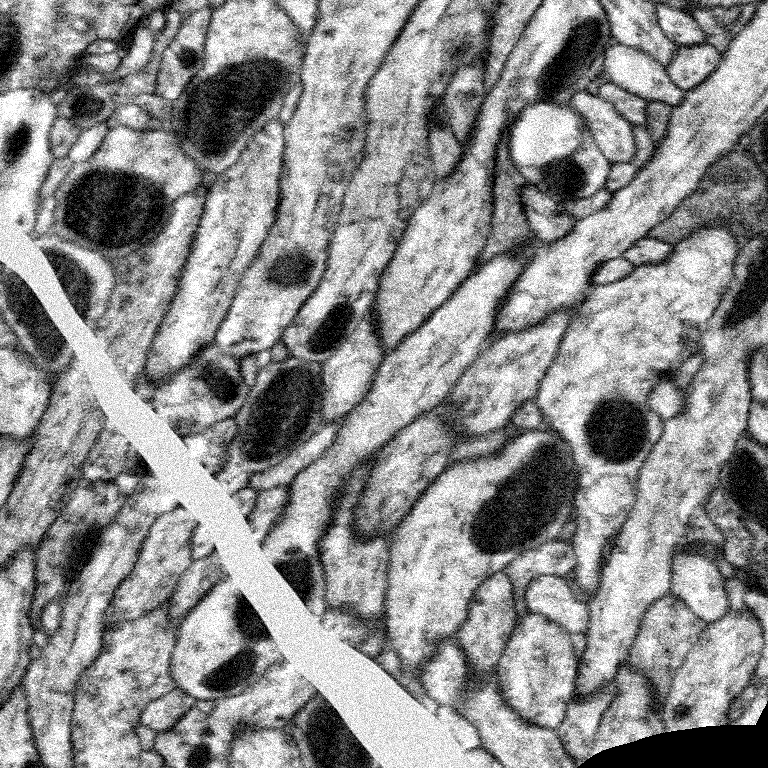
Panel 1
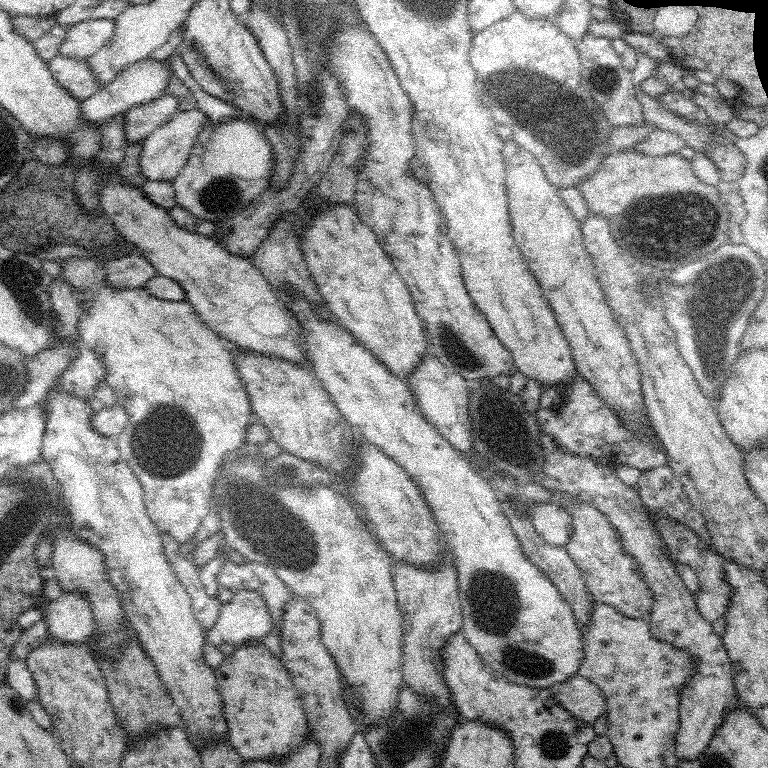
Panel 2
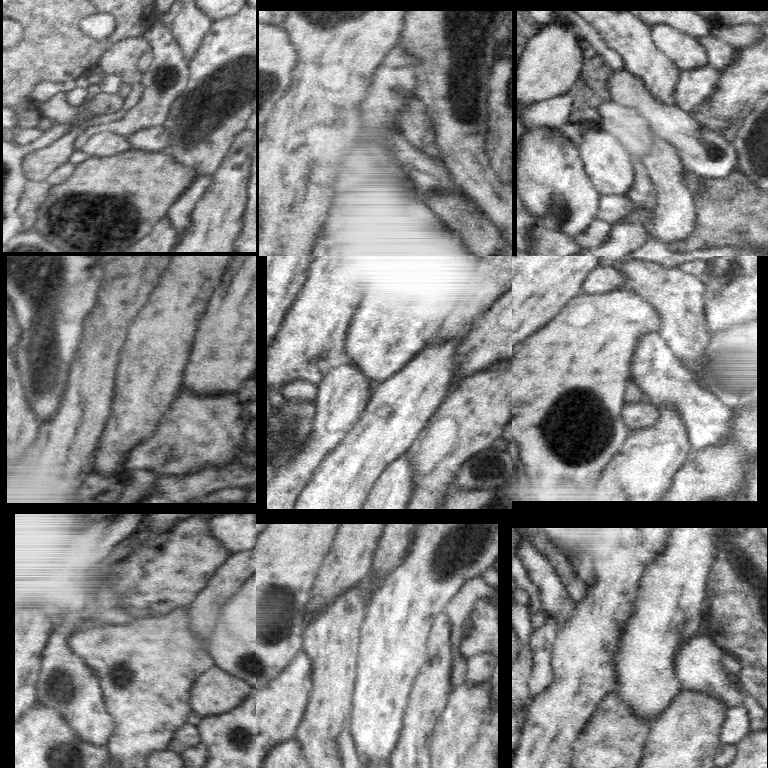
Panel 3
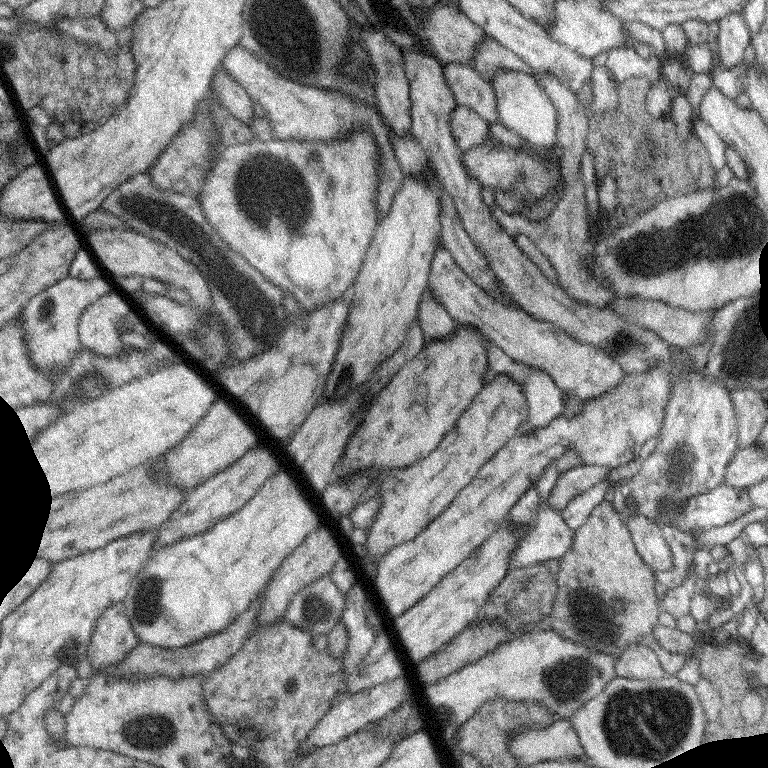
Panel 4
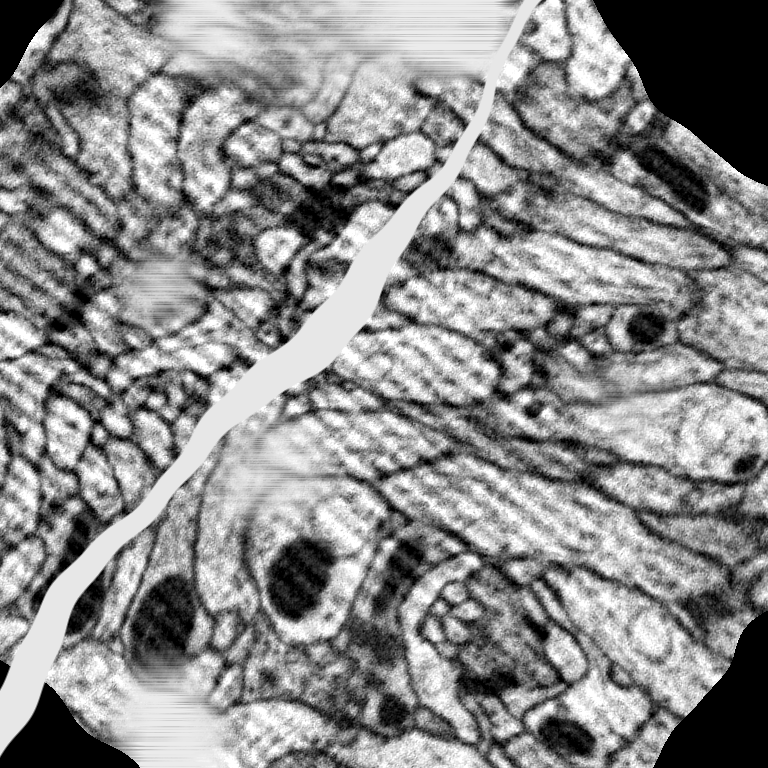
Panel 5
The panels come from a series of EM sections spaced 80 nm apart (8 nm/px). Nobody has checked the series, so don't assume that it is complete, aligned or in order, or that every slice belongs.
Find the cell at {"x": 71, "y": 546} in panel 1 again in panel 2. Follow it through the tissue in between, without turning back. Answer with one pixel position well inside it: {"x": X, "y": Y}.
{"x": 662, "y": 493}

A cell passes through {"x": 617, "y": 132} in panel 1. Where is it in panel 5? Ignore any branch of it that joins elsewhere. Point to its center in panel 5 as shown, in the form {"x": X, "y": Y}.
{"x": 70, "y": 425}

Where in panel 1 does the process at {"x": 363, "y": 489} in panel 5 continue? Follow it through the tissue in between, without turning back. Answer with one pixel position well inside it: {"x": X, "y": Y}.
{"x": 626, "y": 338}

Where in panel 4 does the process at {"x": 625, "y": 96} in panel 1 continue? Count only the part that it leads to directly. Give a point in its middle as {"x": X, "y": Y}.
{"x": 484, "y": 7}

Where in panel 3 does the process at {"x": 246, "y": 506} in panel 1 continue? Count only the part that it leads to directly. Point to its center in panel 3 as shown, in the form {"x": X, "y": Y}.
{"x": 234, "y": 531}

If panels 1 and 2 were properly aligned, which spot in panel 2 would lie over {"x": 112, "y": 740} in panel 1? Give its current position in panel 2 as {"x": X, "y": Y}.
{"x": 633, "y": 721}

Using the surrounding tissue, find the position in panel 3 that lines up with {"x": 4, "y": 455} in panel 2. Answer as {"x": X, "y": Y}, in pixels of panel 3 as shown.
{"x": 730, "y": 445}

